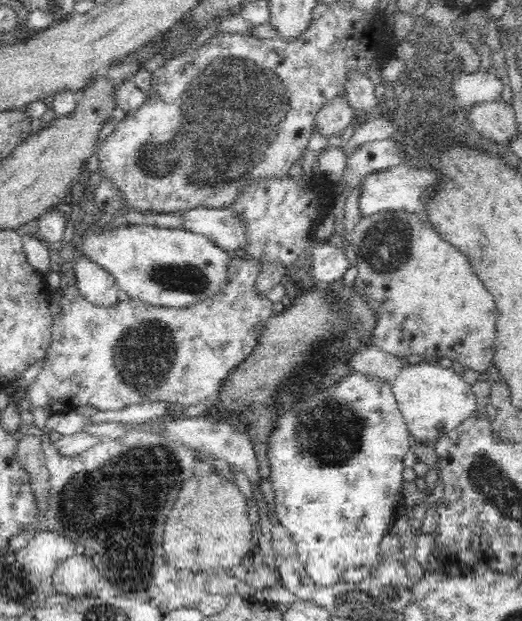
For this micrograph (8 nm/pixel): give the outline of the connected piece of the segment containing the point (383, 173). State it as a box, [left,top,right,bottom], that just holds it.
[359,164,435,217]

